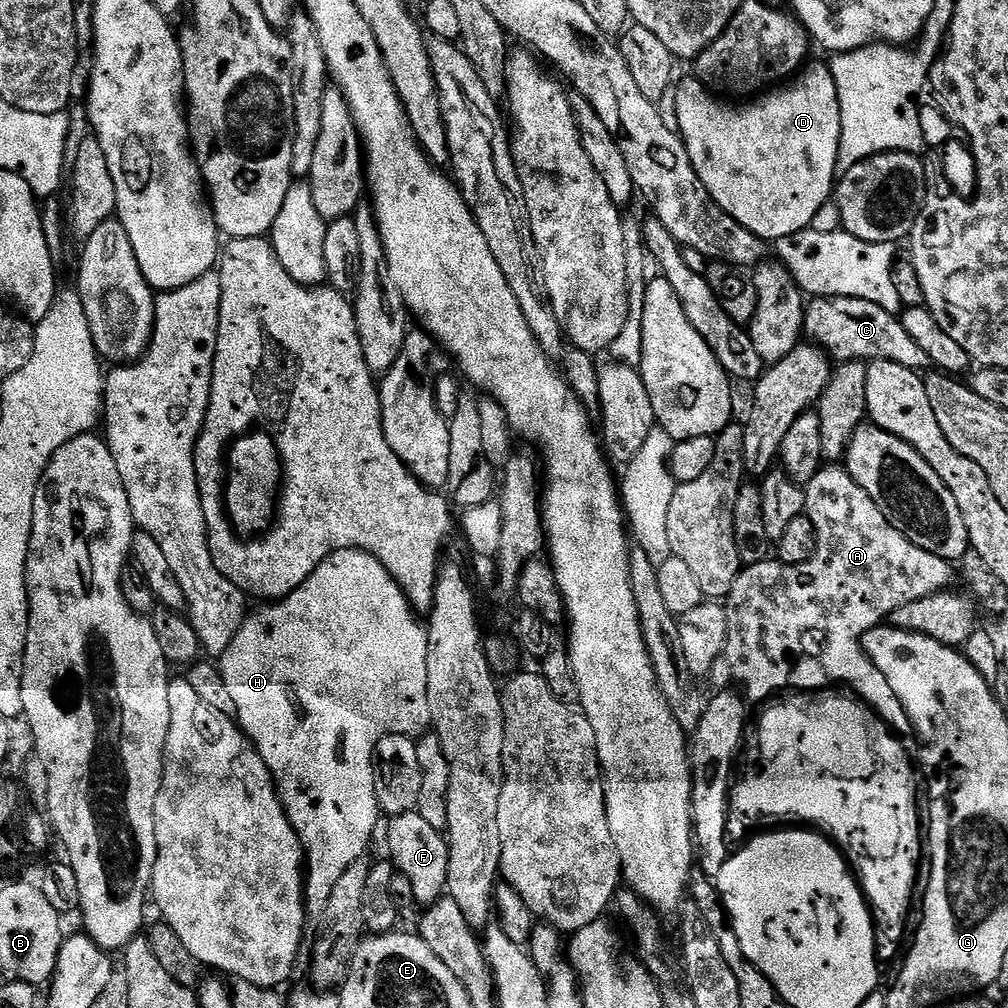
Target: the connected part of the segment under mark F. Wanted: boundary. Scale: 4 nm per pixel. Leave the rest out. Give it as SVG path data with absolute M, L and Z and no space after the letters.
M407 812L393 816L388 823L388 852L395 871L410 878L414 886L416 904L427 906L435 904L445 895L448 886L448 842L441 829L430 826L419 812Z

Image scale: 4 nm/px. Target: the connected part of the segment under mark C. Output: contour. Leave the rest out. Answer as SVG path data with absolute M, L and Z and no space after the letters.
M817 296L807 301L804 310L803 335L811 343L821 347L833 361L889 360L898 362L913 370L924 370L929 367L926 353L906 334L899 319L893 313L882 310L872 302L862 298Z

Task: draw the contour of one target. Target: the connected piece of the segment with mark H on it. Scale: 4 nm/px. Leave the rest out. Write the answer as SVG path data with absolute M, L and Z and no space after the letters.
M339 548L332 552L302 582L298 590L294 590L282 600L265 603L256 613L245 615L244 625L240 627L233 641L218 658L218 667L226 686L230 690L230 698L234 698L234 717L237 724L244 730L244 735L252 741L258 750L262 762L266 762L272 771L272 780L276 791L284 803L286 814L294 826L304 847L306 857L306 883L304 899L309 917L323 917L326 906L330 902L330 894L334 894L334 885L338 878L350 870L354 862L365 859L368 843L372 840L372 831L376 828L378 805L376 802L376 744L384 736L410 736L419 738L432 728L432 711L426 694L426 658L428 657L428 629L422 623L406 594L398 586L398 582L385 570L382 562L369 552L360 552L357 548Z

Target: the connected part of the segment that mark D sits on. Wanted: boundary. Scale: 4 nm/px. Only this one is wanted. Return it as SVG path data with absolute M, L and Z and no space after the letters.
M809 63L791 82L765 91L763 95L751 102L729 102L727 99L713 94L695 78L680 80L677 83L677 114L678 126L680 127L678 135L690 154L690 162L694 166L702 186L706 186L706 190L712 195L714 202L718 206L722 206L722 210L726 210L726 214L730 214L730 218L734 218L739 224L746 226L746 230L750 230L765 242L775 242L780 238L786 238L787 235L793 235L795 232L807 229L812 223L815 212L833 195L834 185L838 180L836 163L838 162L838 146L840 145L840 131L842 130L840 107L838 106L838 86L834 86L834 74L827 63L811 64Z

